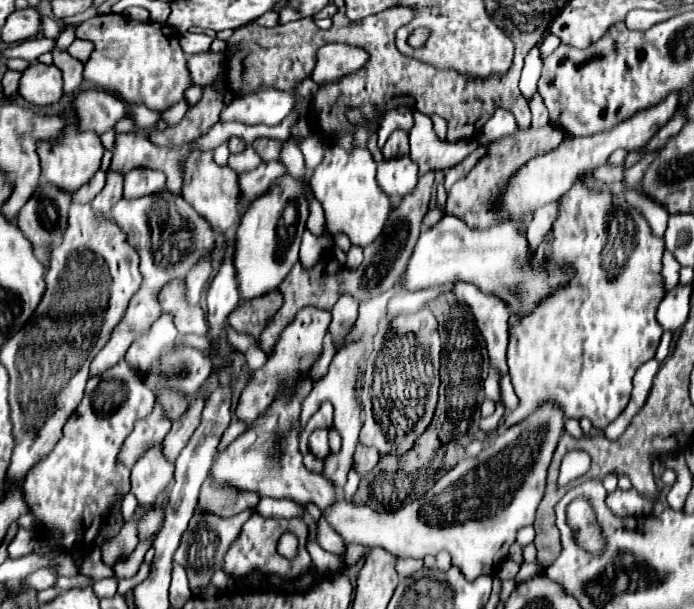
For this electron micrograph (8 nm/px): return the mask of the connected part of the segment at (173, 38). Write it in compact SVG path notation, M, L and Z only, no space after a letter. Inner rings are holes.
M108 13L78 23L74 33L76 39L94 43L84 79L92 81L96 87L108 87L108 91L118 93L128 103L166 111L182 101L184 91L192 87L192 77L186 65L186 55L178 43L178 35L166 33L166 25L162 23L134 21L126 15Z

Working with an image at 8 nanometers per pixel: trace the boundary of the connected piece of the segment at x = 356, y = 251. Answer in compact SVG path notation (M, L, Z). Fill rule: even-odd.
M352 245L350 251L347 253L347 261L345 266L352 270L356 270L361 265L363 259L363 248L360 246Z

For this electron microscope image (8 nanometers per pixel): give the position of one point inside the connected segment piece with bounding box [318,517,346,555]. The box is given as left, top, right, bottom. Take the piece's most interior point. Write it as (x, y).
(328, 538)

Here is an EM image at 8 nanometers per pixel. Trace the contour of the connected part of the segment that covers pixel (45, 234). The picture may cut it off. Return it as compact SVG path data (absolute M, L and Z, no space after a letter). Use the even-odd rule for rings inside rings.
M40 181L38 189L18 211L16 223L24 237L32 243L34 253L40 257L44 247L54 247L62 241L66 231L68 207L72 203L72 193Z

